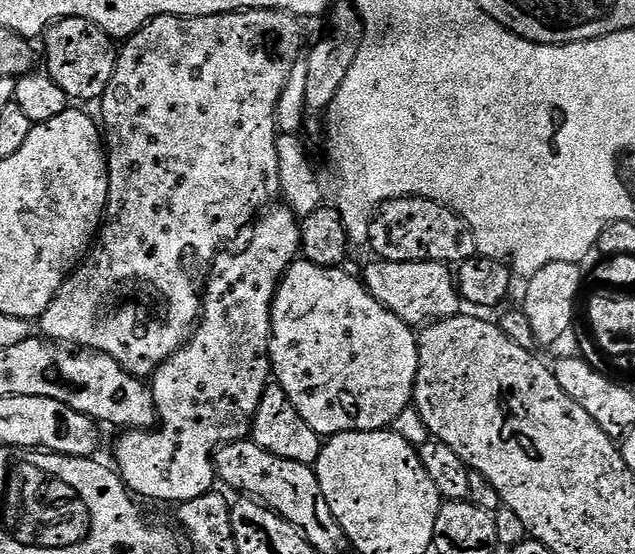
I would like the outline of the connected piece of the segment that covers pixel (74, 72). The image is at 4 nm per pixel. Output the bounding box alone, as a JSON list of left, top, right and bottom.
[41,17,119,103]

